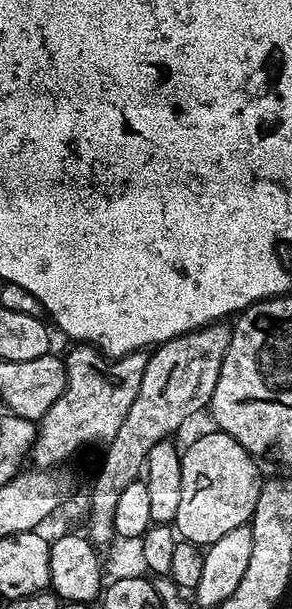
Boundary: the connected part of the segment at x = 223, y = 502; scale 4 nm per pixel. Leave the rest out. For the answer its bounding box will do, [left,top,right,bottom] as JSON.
[174,429,262,545]

